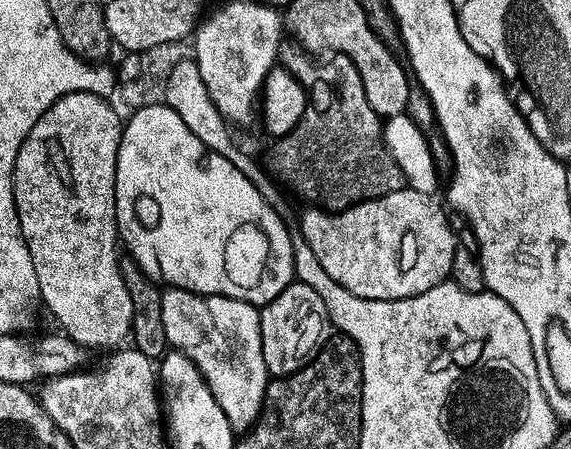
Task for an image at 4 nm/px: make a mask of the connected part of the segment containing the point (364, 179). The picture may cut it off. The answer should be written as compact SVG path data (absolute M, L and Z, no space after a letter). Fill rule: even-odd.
M353 87L347 89L347 97L350 103L350 107L344 107L341 101L337 97L331 97L326 104L323 105L319 111L315 109L306 110L303 115L303 119L290 133L286 135L285 138L281 140L277 145L278 147L278 171L282 174L281 182L291 187L296 194L302 199L307 199L307 204L313 205L318 209L325 209L331 213L337 213L339 211L347 211L350 207L359 207L362 203L367 203L373 199L383 199L388 197L392 193L400 193L401 191L407 190L406 178L404 173L400 169L400 165L396 165L396 161L392 157L392 153L388 149L386 144L386 133L384 130L384 120L380 118L372 109L372 105L368 105L366 100L366 94L363 91L357 91Z

